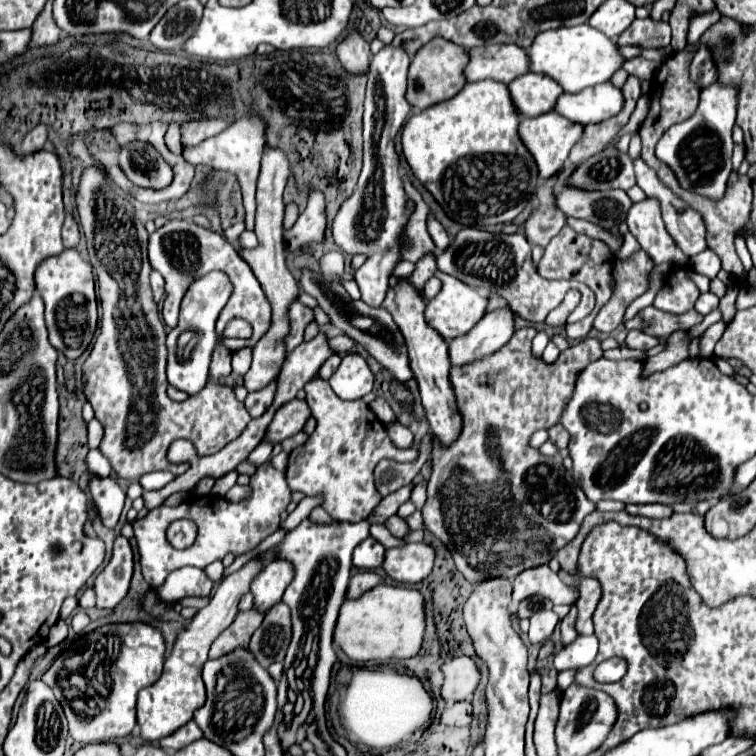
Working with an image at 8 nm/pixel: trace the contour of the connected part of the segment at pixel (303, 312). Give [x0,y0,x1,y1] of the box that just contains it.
[284,302,312,356]

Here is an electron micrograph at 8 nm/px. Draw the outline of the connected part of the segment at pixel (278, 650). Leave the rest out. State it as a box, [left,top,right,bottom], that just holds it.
[248,602,290,668]

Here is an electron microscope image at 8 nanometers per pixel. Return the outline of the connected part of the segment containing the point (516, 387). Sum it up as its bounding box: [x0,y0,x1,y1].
[422,328,604,584]

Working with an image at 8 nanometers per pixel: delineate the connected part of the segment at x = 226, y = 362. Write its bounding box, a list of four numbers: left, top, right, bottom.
[210,346,232,380]

